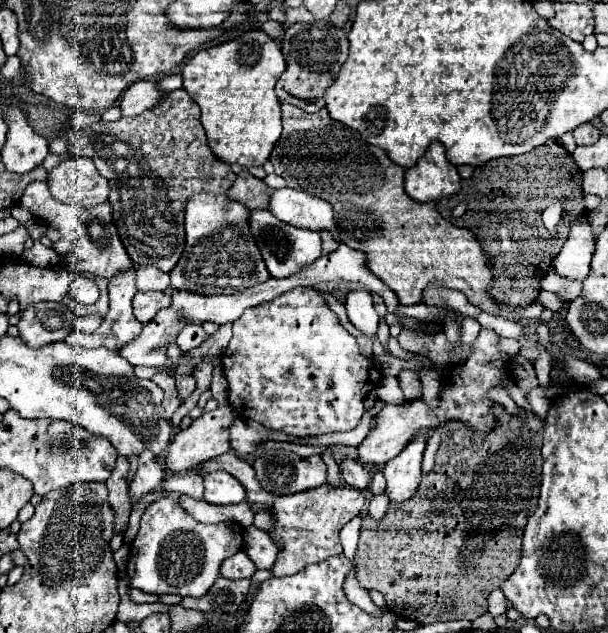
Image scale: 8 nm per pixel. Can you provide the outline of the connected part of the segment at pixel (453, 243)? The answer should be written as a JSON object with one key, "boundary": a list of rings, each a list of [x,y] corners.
{"boundary":[[[281,103],[283,111],[283,133],[275,143],[269,161],[275,167],[275,173],[287,181],[287,187],[301,189],[309,195],[321,197],[333,205],[337,229],[341,231],[341,241],[351,249],[363,251],[367,255],[367,269],[377,275],[403,305],[415,305],[421,301],[421,293],[431,281],[441,281],[445,287],[459,289],[467,295],[469,303],[481,307],[483,311],[495,315],[495,301],[489,297],[487,287],[491,283],[491,273],[485,263],[483,249],[469,229],[455,227],[441,217],[435,203],[413,201],[403,189],[405,169],[389,159],[381,147],[369,145],[355,129],[341,125],[329,117],[329,111],[323,107],[319,113],[305,113],[295,105]]]}

